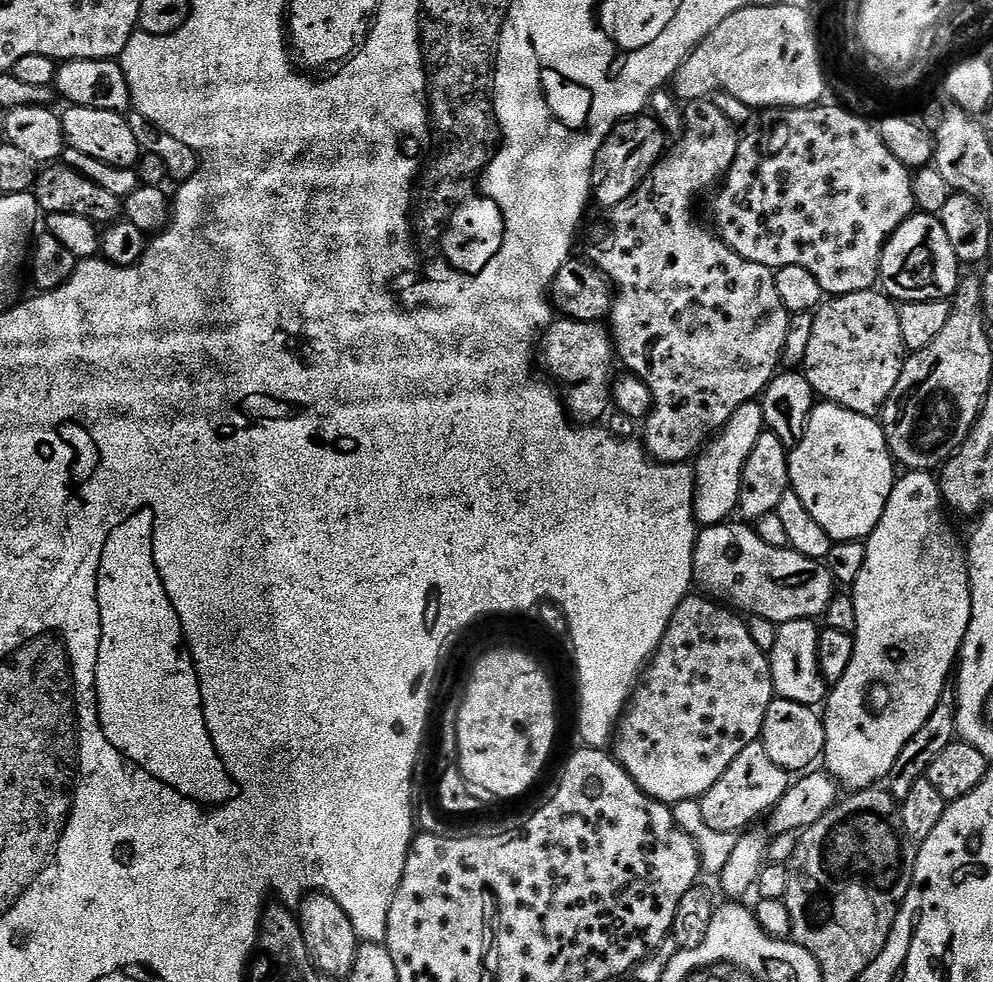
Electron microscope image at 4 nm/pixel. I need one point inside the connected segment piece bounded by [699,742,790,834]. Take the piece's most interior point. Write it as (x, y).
(752, 784)

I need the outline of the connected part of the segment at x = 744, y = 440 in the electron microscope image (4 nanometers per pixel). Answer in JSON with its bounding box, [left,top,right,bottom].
[693,401,765,526]

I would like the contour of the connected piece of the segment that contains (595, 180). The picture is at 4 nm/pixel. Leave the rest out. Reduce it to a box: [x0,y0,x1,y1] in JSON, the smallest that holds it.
[591,114,666,210]

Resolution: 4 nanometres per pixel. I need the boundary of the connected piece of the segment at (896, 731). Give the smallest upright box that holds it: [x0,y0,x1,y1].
[822,471,972,788]

